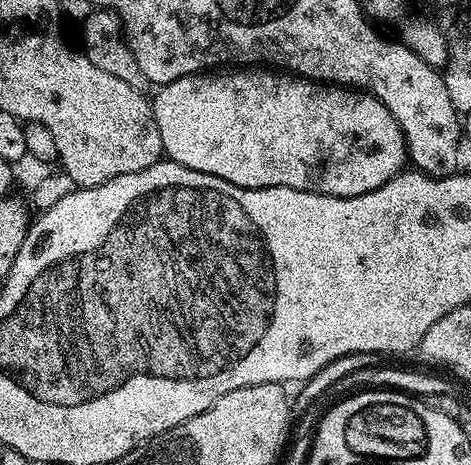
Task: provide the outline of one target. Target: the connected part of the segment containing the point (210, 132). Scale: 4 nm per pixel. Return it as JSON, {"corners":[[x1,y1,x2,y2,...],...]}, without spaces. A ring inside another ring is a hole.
{"corners":[[220,69,215,73,197,73,175,79,172,83,163,84,155,92,155,95,156,99,151,100,152,111,155,113,159,136,162,137,165,156,173,163,182,164,196,172,222,177,239,187,289,187,319,195,354,197,386,185,386,181,390,181,405,170,406,164,409,162,408,147,404,144,404,134,398,121,390,113,390,109,386,109,386,105,382,105,382,101,378,101,368,92,353,89,347,85,322,83,314,79,303,78,295,73,281,73,276,69]]}

